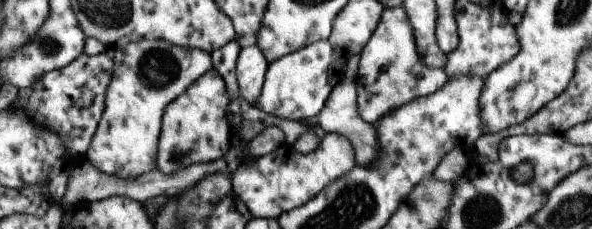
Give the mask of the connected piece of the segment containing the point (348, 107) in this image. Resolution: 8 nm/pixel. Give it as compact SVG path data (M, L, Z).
M344 77L343 80L335 84L331 88L323 108L314 116L299 122L302 122L307 127L318 126L323 129L325 133L337 134L345 138L352 147L355 165L360 165L361 167L366 166L366 168L374 174L373 170L370 169L370 164L375 157L379 156L380 147L377 145L375 130L372 124L364 122L359 117L356 89L352 78Z

